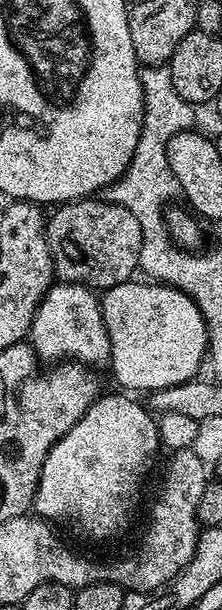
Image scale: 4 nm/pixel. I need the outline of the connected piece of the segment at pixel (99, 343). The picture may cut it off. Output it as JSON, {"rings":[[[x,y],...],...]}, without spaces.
{"rings":[[[59,281],[50,287],[46,299],[38,306],[36,316],[30,325],[28,341],[34,348],[39,359],[54,358],[50,360],[73,360],[81,362],[91,368],[110,361],[110,341],[106,325],[102,319],[102,303],[99,295],[87,285],[78,285],[75,282]]]}

